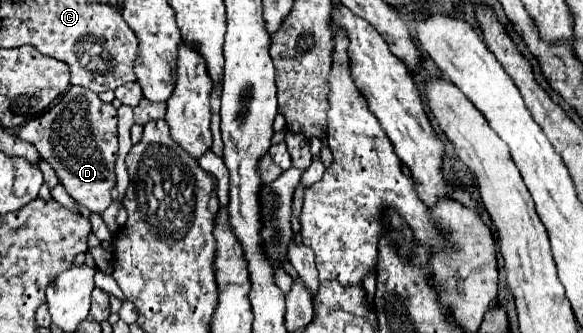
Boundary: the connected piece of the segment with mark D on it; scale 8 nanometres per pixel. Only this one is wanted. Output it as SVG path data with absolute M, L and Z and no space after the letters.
M69 87L65 97L53 105L47 113L31 119L19 129L19 137L33 143L39 155L55 169L65 191L79 201L83 207L95 213L103 213L111 205L111 189L115 187L115 157L117 157L117 109L109 103L105 105L97 93L85 87Z

